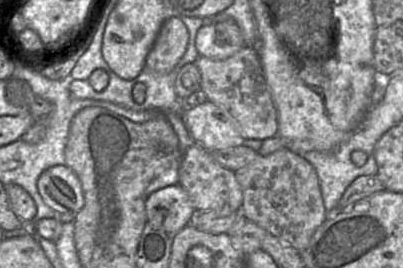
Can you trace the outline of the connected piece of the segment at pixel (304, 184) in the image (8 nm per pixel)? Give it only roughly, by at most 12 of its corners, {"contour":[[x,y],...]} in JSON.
{"contour":[[287,147],[234,173],[241,216],[298,251],[329,216]]}

